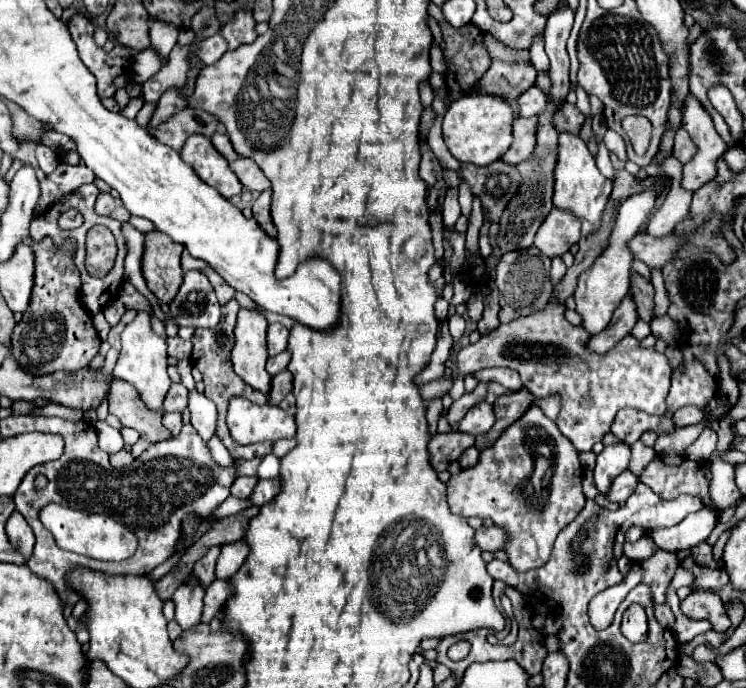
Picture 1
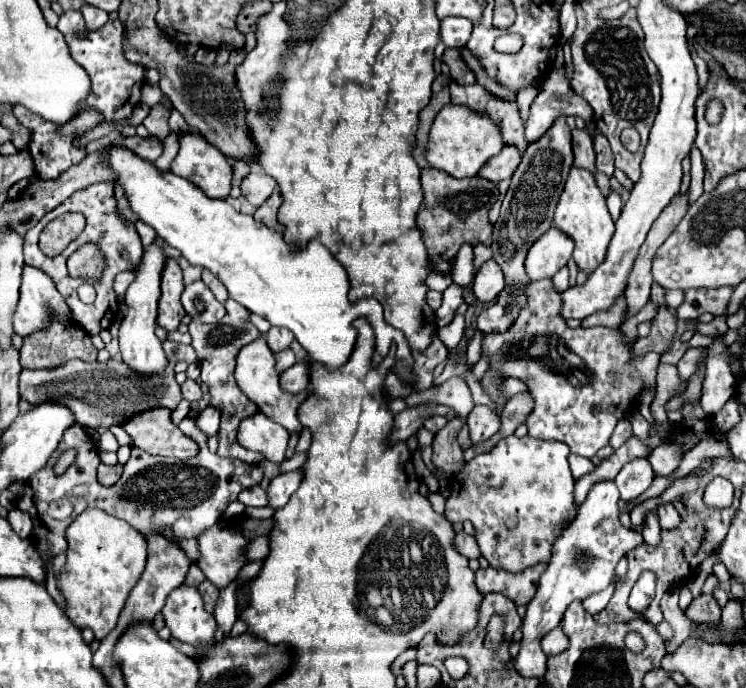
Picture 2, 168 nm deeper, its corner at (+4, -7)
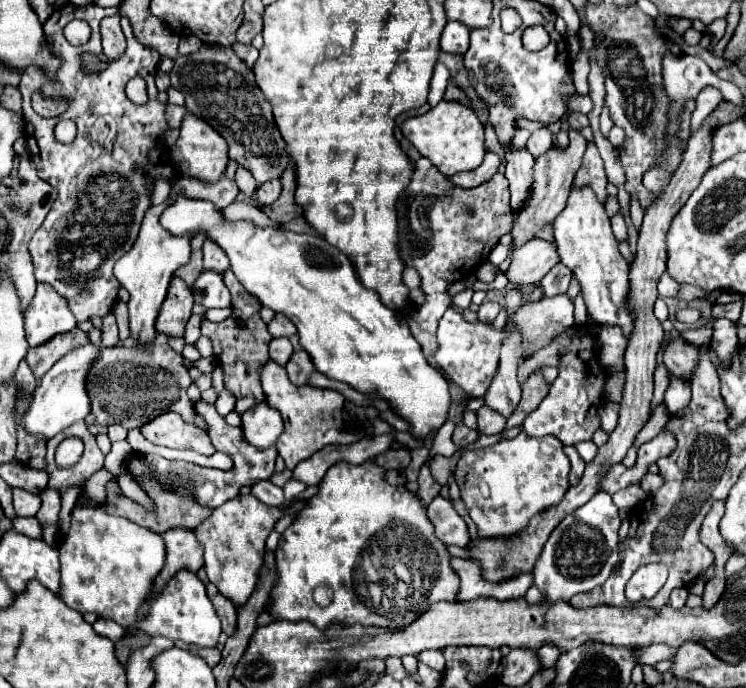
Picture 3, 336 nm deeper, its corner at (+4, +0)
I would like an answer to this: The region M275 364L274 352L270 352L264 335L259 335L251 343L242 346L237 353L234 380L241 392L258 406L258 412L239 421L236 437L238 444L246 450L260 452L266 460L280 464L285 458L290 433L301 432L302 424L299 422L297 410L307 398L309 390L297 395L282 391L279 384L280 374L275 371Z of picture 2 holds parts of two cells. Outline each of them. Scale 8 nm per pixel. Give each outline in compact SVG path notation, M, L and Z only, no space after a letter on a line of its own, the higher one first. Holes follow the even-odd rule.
M259 335L251 343L242 346L237 353L236 365L234 365L234 380L236 380L237 387L241 389L241 392L258 406L259 412L283 425L290 433L300 433L302 424L299 422L297 410L303 400L307 398L309 390L297 395L289 395L288 392L282 391L279 384L280 374L275 371L275 364L274 352L270 352L266 337Z
M256 412L239 421L237 442L249 451L264 454L266 460L280 464L285 458L290 432L283 425Z

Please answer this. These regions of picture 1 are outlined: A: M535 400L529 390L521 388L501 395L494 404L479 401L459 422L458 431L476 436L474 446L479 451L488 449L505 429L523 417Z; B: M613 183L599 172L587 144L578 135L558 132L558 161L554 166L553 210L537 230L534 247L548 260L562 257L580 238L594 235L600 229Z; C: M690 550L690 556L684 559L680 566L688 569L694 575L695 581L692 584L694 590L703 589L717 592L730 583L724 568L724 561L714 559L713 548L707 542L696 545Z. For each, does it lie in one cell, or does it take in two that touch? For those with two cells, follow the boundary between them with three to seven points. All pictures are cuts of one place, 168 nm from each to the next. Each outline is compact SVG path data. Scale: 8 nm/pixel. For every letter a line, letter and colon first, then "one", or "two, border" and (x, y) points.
A: two, border (493, 404), (494, 422), (486, 432), (476, 436)
B: two, border (554, 208), (571, 212), (580, 222), (580, 234), (582, 236)
C: one

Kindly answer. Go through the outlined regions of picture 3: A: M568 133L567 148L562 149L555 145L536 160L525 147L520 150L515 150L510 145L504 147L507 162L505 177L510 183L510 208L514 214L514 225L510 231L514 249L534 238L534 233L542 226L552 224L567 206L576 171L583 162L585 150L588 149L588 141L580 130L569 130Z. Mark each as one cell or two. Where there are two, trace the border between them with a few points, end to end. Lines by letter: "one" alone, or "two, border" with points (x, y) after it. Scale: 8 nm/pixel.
A: two, border (535, 160), (532, 167), (534, 180), (526, 206), (514, 216)

